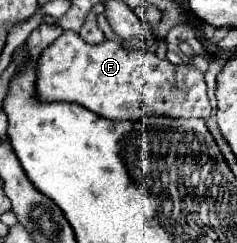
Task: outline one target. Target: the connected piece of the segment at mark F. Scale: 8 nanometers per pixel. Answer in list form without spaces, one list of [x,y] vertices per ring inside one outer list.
[[[66,30],[60,38],[56,38],[38,58],[36,66],[36,98],[42,102],[74,102],[80,104],[94,114],[110,120],[136,120],[148,114],[170,114],[172,118],[202,118],[206,120],[212,114],[210,100],[206,96],[204,76],[192,66],[174,66],[168,60],[156,58],[150,50],[134,50],[128,52],[116,42],[102,44],[86,44],[78,32]]]

